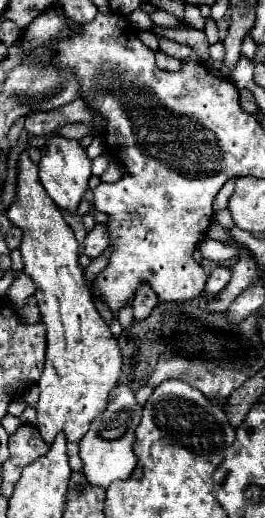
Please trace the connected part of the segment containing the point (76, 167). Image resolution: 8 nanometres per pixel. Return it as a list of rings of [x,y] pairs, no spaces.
[[[51,138],[51,142],[47,142],[47,146],[43,148],[43,154],[45,156],[41,156],[41,162],[39,162],[39,180],[43,188],[61,210],[75,214],[79,202],[85,196],[87,182],[91,178],[91,160],[87,158],[79,142],[65,140],[65,138]]]

